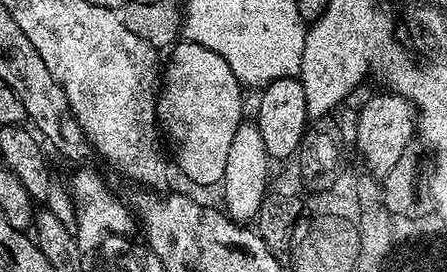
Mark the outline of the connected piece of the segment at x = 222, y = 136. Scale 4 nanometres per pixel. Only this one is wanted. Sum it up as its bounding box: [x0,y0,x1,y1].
[157,40,243,186]

